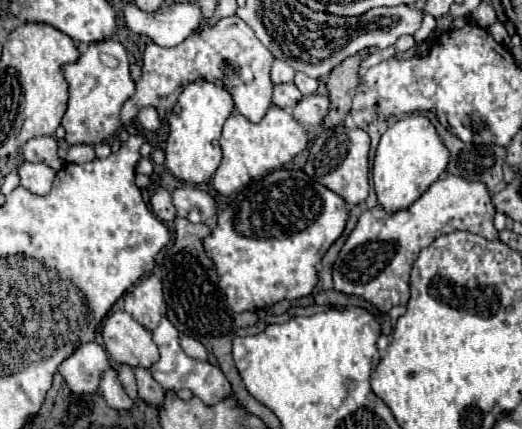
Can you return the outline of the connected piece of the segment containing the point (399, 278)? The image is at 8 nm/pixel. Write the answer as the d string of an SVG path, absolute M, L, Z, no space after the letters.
M445 174L405 210L387 212L385 208L375 206L361 214L333 266L335 290L363 298L379 312L389 312L393 306L405 306L409 302L409 272L417 254L435 238L455 230L467 230L481 234L487 240L497 240L493 218L495 206L491 202L491 192L483 182L469 182Z

